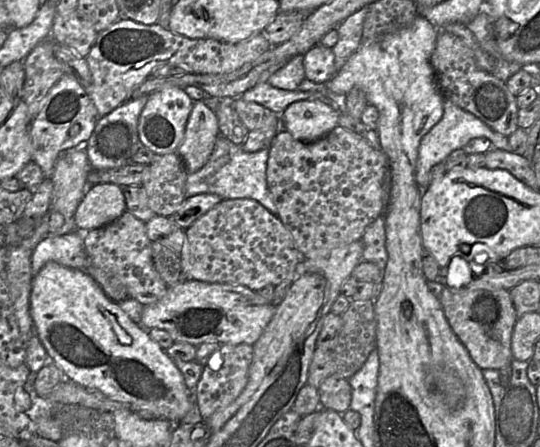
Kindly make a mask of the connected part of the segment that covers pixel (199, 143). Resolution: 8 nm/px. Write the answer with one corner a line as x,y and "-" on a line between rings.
203,99
194,101
183,141
176,151
188,173
197,172
208,162
219,135
215,113

